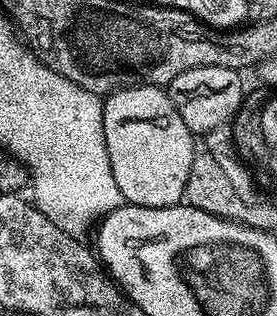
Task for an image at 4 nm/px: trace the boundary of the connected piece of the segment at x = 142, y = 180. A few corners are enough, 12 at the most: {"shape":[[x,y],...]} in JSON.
{"shape":[[163,87],[108,93],[104,137],[127,203],[184,200],[194,133]]}

